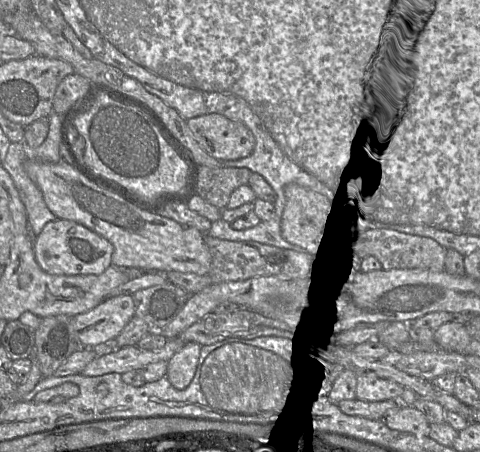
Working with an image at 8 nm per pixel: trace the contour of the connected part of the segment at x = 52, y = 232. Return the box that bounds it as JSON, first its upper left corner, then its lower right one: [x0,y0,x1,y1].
[33,218,114,275]

